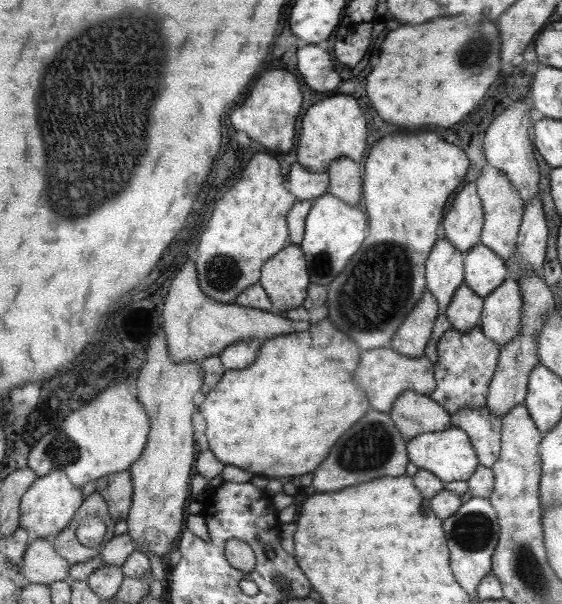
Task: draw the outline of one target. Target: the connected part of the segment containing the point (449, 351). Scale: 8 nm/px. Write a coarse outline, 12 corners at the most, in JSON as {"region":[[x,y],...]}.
{"region":[[480,325],[437,345],[437,387],[450,414],[486,406],[499,345]]}

